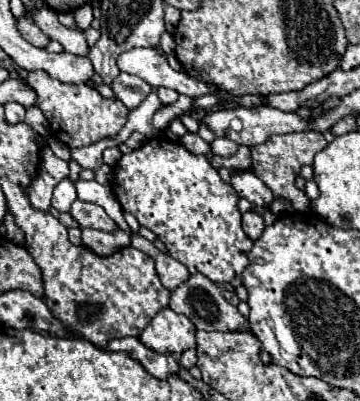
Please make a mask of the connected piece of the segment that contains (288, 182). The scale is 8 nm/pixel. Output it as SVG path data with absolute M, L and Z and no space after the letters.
M305 131L305 133L287 133L287 135L271 135L261 145L251 147L251 157L253 157L253 167L251 171L271 189L275 197L283 197L291 201L291 205L297 211L307 211L309 209L309 199L303 191L295 187L295 177L299 175L303 165L313 165L315 153L323 151L327 147L325 137L319 131Z

